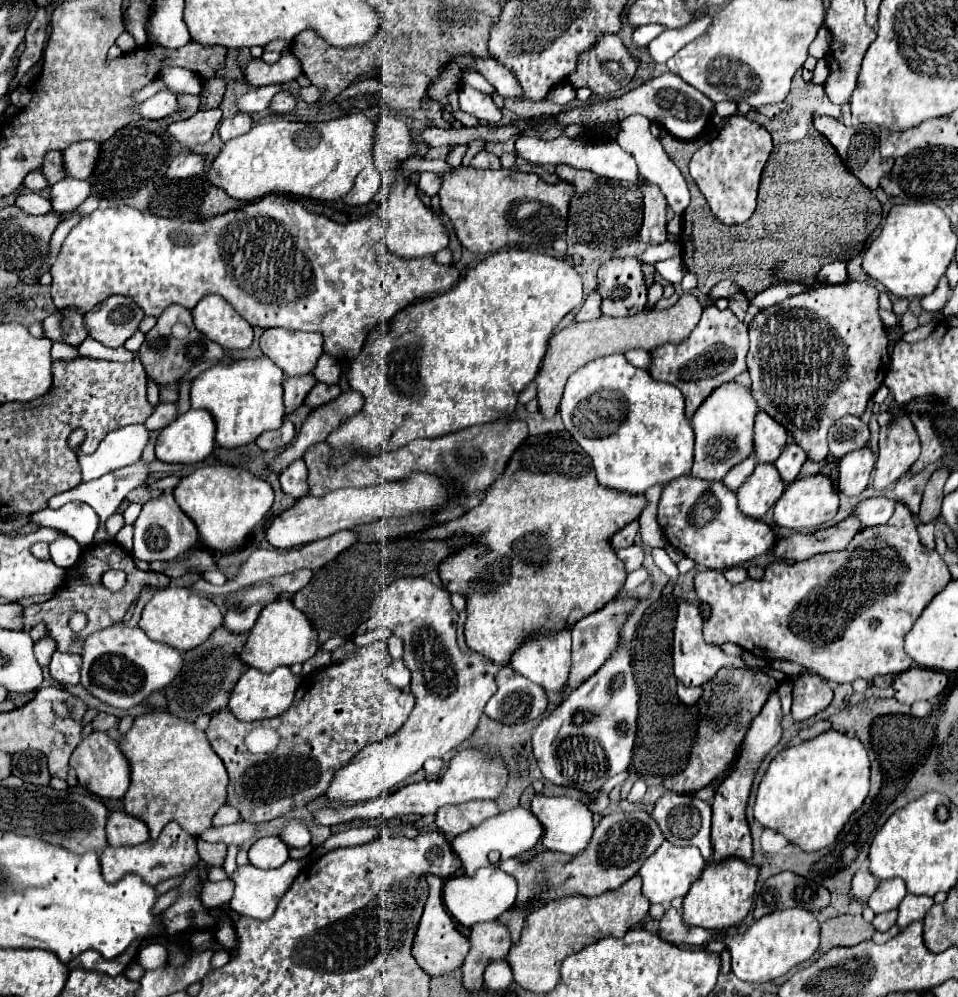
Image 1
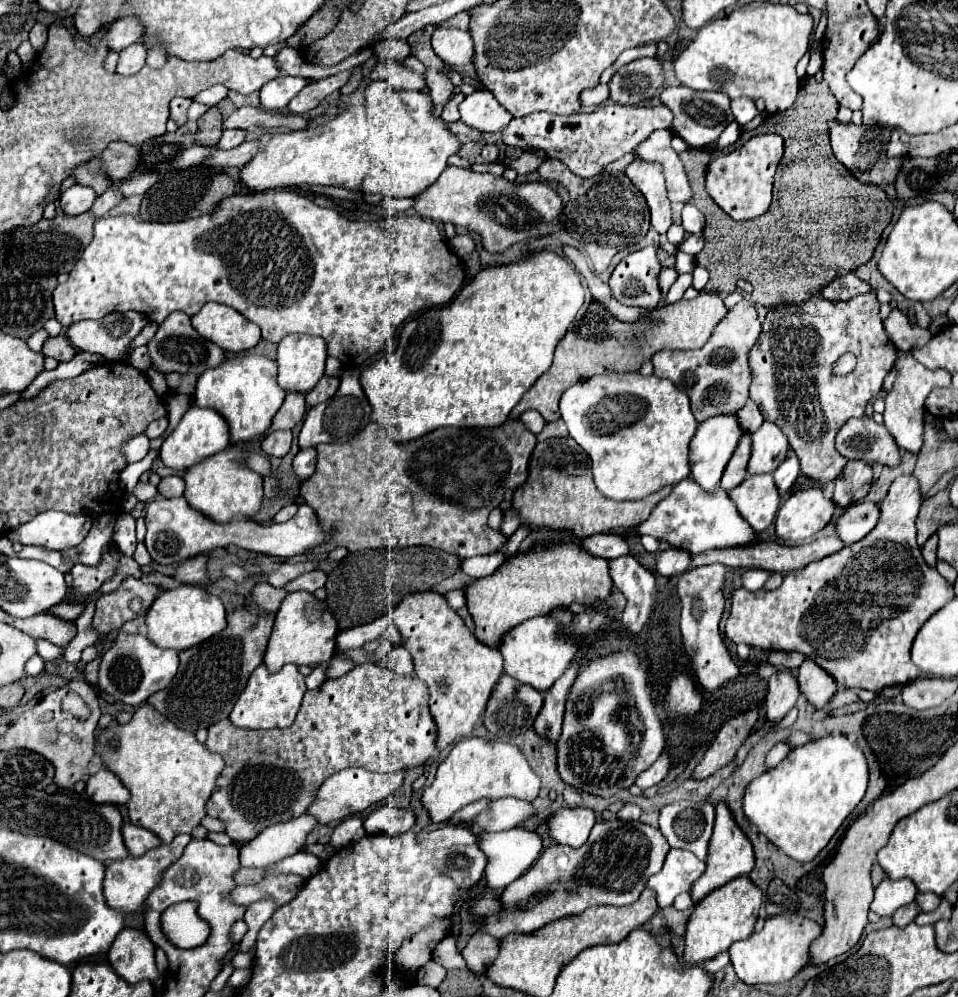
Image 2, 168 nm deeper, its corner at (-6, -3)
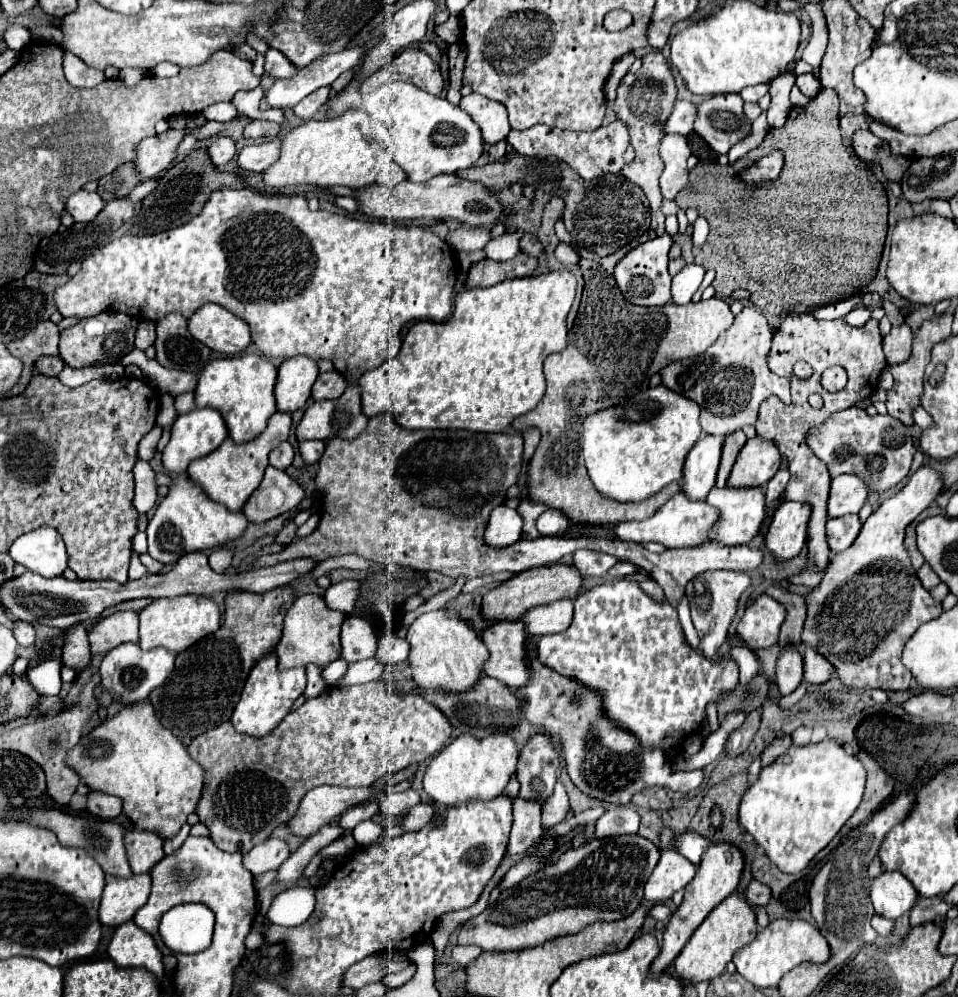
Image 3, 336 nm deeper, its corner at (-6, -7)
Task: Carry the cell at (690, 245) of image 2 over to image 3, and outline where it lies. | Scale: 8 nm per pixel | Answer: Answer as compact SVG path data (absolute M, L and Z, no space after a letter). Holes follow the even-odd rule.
M698 217L698 219L696 219L696 223L692 225L692 243L694 243L694 247L702 247L702 245L706 243L708 231L710 231L710 229L708 229L706 219Z

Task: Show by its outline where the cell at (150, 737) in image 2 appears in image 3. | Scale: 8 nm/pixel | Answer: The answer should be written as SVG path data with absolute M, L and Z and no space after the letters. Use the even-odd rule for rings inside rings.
M150 703L128 705L92 733L84 735L78 747L70 751L68 765L90 789L120 797L134 829L152 831L162 839L178 835L186 817L196 811L202 797L202 765L190 759L186 745L160 725Z

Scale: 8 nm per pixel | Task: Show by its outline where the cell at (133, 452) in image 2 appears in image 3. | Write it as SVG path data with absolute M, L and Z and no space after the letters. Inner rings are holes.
M138 459L134 465L134 481L136 481L136 491L134 491L134 507L138 513L148 513L158 497L158 485L156 485L156 473L152 471L148 461Z

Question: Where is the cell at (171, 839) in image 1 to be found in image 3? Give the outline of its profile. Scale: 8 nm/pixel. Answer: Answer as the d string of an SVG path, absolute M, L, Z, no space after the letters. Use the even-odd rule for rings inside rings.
M150 873L130 875L126 879L108 877L100 901L100 923L118 927L130 921L134 913L148 901L150 885Z

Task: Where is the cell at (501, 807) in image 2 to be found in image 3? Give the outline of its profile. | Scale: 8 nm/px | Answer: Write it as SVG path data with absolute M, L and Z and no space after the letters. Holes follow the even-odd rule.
M559 780L555 784L552 796L544 803L544 807L542 807L544 827L552 827L560 823L570 812L567 793ZM544 807L546 807L546 813L544 813Z

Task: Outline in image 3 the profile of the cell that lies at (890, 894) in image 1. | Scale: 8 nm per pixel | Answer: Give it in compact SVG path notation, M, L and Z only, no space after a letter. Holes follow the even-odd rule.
M892 871L882 873L878 879L872 881L870 899L878 915L886 919L898 919L912 909L918 899L918 893L900 871Z

